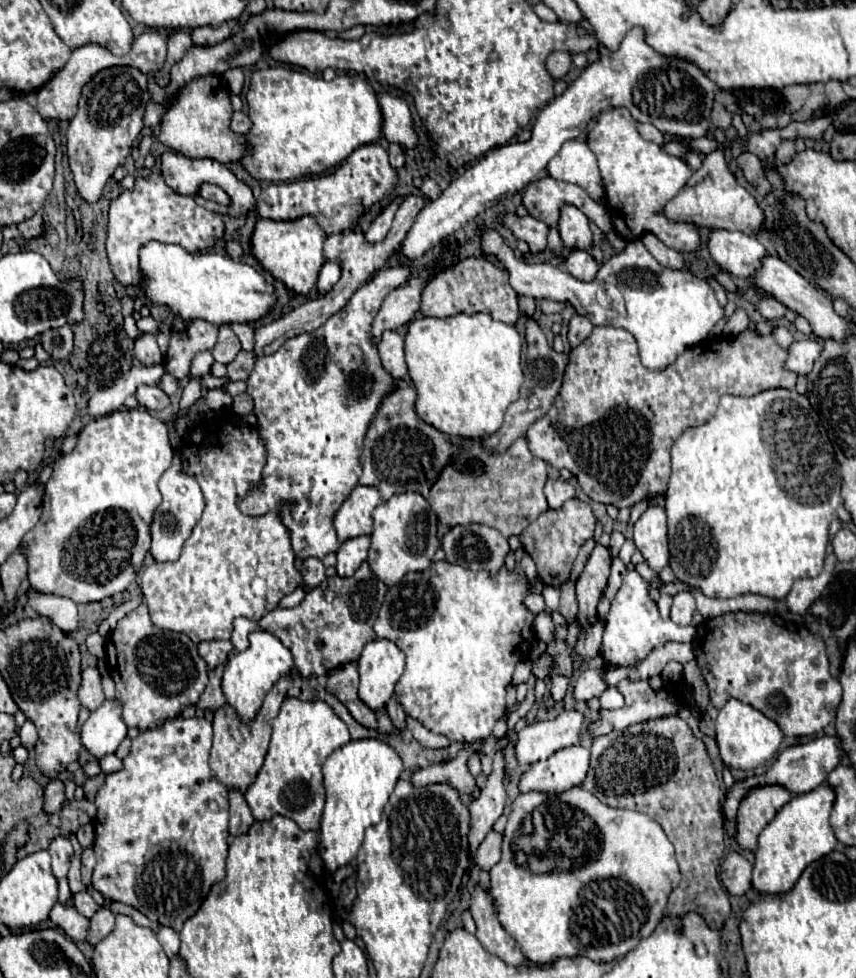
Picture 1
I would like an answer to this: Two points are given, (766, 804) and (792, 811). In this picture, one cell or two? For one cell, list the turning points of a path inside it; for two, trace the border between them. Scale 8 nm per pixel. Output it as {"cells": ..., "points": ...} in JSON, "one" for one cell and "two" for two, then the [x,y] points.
{"cells":"two","points":[[755,853],[757,851],[759,834],[765,829],[765,826],[769,825],[769,822],[773,821],[777,812],[789,800],[792,800],[792,796]]}

